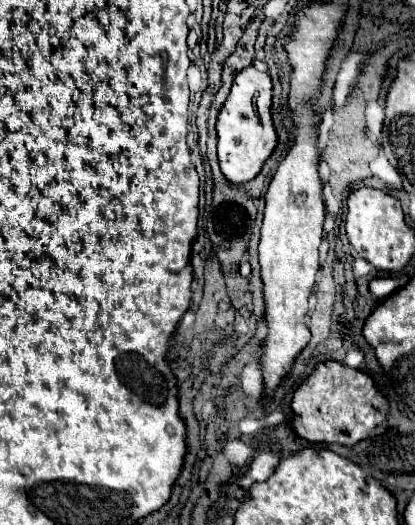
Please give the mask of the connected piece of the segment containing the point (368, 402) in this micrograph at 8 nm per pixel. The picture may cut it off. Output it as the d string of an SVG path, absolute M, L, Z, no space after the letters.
M325 361L299 385L291 401L291 411L291 429L301 439L311 443L355 445L361 439L379 435L387 429L389 405L369 375L337 361Z

